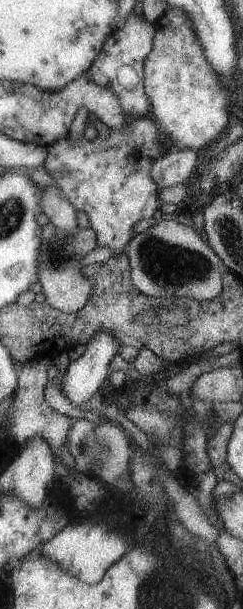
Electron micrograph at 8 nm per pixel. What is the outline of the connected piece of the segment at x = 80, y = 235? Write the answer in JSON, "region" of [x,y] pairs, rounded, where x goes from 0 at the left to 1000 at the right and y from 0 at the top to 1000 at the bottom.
{"region":[[[313,371],[292,389],[251,389],[235,378],[218,378],[193,394],[156,404],[152,411],[152,461],[165,465],[169,479],[185,486],[193,499],[255,502],[272,506],[305,504],[354,496],[374,475],[374,463],[333,452],[333,440],[309,432],[325,419],[362,417],[399,401],[391,381],[366,374]]]}

